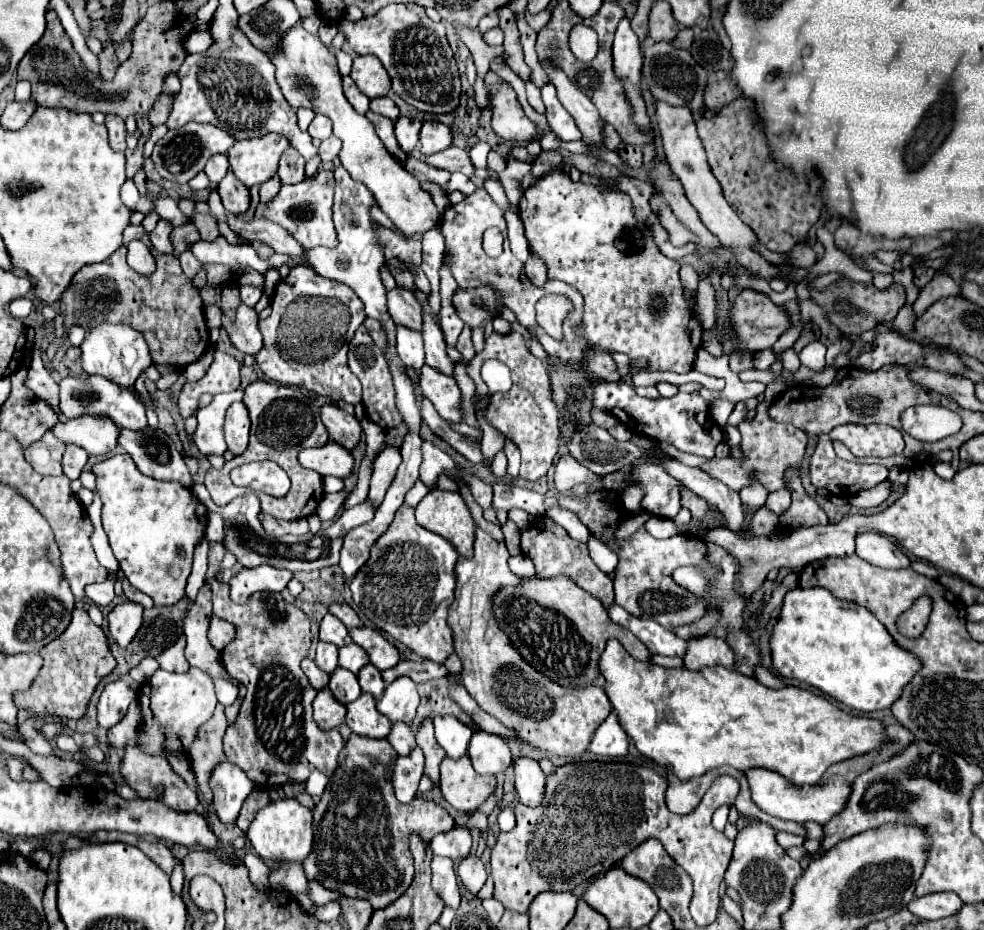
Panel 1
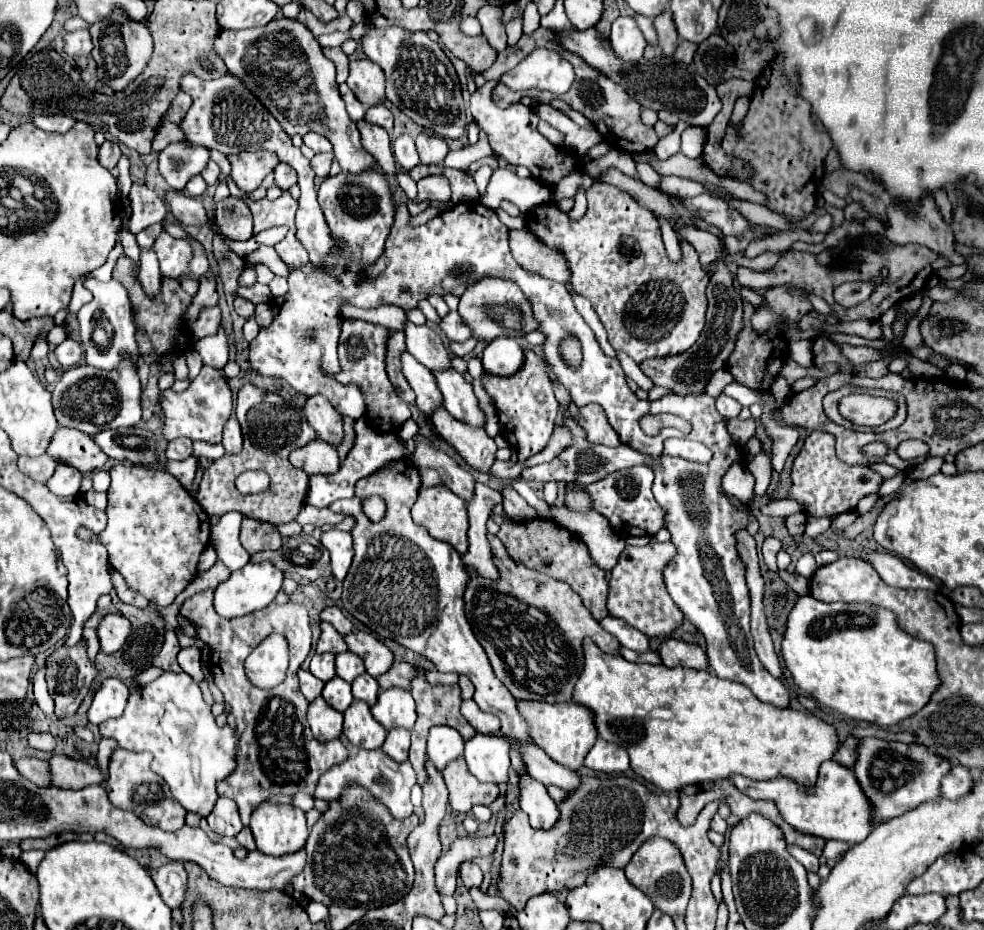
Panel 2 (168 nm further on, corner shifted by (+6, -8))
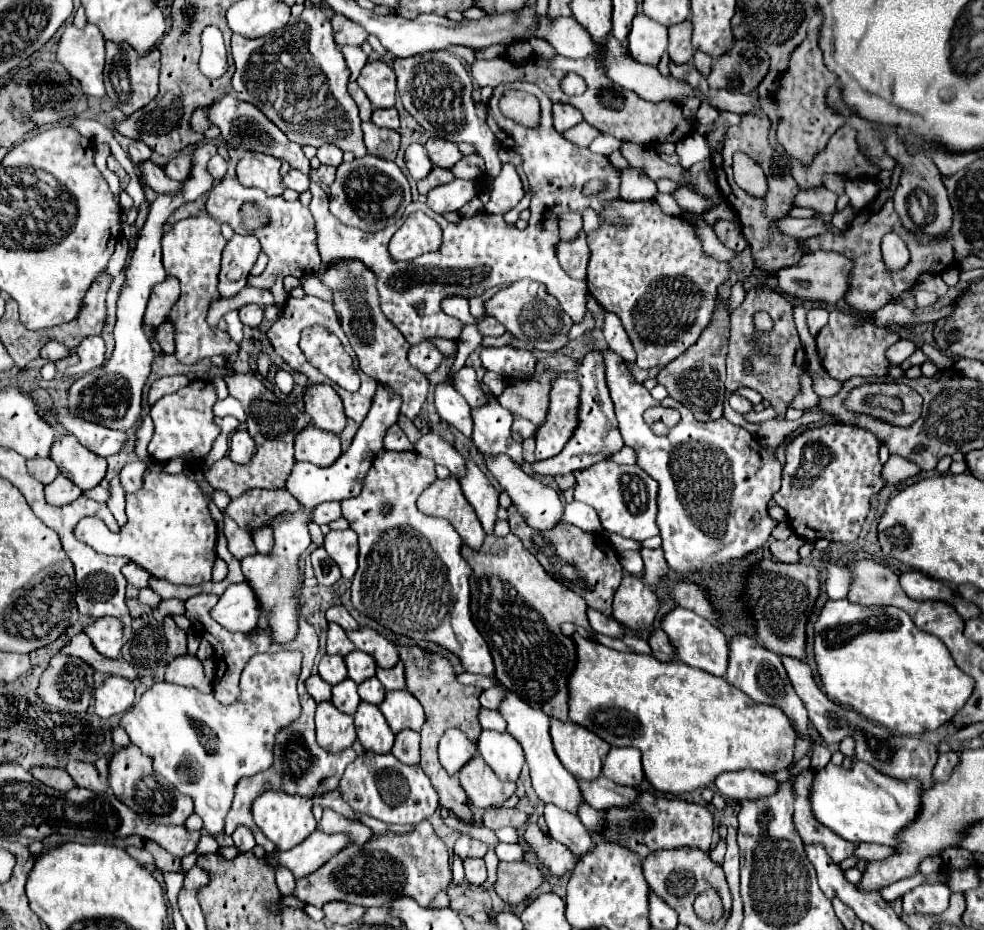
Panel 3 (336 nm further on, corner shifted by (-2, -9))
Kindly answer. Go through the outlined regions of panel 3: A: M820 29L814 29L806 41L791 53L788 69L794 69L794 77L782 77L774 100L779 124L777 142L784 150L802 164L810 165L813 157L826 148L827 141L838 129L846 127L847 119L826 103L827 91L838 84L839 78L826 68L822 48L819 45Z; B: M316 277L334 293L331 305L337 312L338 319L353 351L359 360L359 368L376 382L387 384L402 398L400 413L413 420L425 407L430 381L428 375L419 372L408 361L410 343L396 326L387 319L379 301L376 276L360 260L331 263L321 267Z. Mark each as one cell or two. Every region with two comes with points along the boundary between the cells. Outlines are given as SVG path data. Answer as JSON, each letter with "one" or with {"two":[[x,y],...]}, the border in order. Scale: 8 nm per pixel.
{"A":"one","B":"one"}

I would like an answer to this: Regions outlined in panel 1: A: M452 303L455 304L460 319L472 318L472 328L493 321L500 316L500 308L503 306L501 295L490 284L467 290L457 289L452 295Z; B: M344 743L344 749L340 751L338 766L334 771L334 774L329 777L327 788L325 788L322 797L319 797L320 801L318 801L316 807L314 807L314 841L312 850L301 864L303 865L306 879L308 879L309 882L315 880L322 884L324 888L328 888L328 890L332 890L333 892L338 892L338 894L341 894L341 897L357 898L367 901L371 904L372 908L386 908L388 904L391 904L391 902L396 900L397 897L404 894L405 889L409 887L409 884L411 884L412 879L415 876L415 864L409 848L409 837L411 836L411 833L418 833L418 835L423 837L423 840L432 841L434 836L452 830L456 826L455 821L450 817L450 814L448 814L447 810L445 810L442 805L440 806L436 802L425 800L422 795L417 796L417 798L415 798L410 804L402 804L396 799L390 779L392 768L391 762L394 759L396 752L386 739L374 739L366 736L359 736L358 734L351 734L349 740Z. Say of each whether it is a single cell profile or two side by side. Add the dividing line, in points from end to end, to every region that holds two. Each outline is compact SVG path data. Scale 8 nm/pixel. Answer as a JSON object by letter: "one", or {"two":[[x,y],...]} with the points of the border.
{"A":"one","B":"one"}

